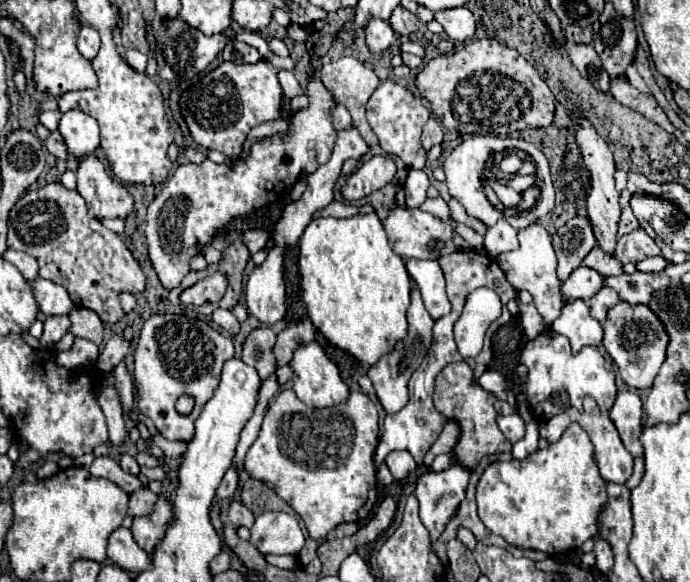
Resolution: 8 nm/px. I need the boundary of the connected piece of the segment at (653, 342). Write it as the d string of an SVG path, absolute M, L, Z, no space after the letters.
M620 301L608 311L602 327L604 327L602 343L608 355L618 365L622 381L630 389L650 389L654 377L658 375L660 365L666 359L666 345L668 345L666 329L658 321L658 317L646 305L630 305Z

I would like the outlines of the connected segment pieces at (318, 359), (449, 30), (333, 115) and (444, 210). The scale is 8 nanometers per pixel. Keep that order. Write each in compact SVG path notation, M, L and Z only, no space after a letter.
M316 341L298 343L298 347L296 347L288 365L292 367L292 385L294 385L292 389L296 391L298 399L304 401L306 405L324 409L324 407L338 405L348 397L348 387L342 381L342 377L338 373L338 367L326 357L324 349Z
M452 7L436 11L434 19L444 27L446 35L454 41L466 41L474 35L474 17L466 7Z
M336 103L336 105L332 107L332 111L330 111L330 119L332 119L332 125L336 127L336 131L348 129L348 127L350 127L350 121L352 121L348 109L346 109L344 105L338 105L338 103Z
M436 197L436 199L426 199L422 205L420 205L422 211L434 215L434 217L440 217L440 219L448 219L450 217L450 211L448 211L448 205L442 197Z

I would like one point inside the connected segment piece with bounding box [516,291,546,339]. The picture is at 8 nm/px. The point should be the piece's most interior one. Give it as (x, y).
(532, 322)

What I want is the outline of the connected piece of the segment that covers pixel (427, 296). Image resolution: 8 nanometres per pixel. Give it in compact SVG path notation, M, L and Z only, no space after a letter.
M408 259L406 261L406 271L414 279L414 283L420 289L420 295L424 299L424 305L432 319L440 319L450 313L450 301L446 297L444 289L444 275L438 265L438 261L418 261L418 259Z

